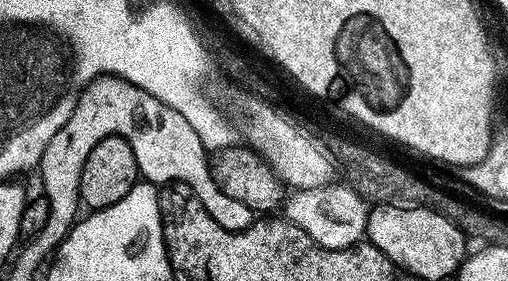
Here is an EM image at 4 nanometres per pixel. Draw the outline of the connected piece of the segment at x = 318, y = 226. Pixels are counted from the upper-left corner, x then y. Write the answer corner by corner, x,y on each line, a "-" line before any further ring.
333,182
325,188
301,188
293,191
282,205
282,216
294,226
306,230
306,234
310,234
318,246
342,250
353,248
365,239
368,210
369,205
347,183

